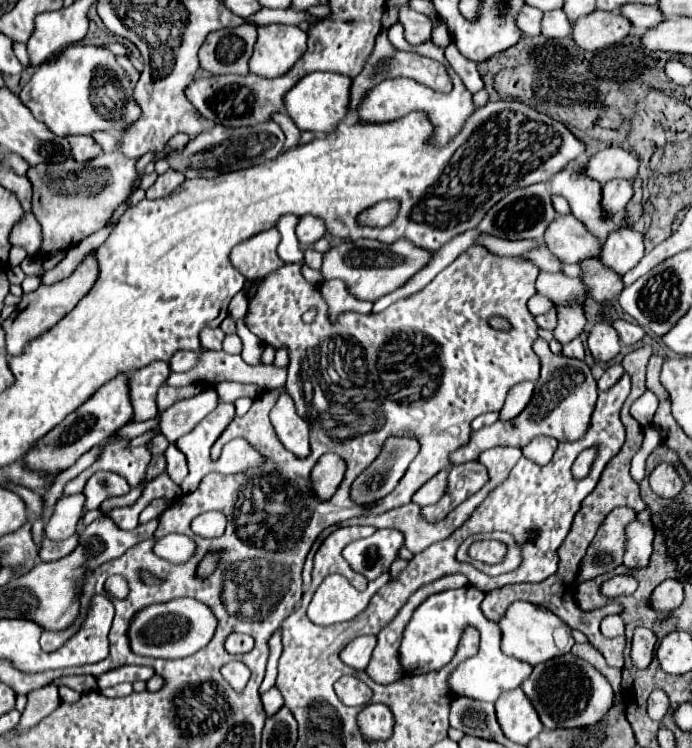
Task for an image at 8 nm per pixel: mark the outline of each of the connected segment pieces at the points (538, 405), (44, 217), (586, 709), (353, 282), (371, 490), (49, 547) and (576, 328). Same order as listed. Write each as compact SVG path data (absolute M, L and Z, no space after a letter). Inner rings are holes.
M541 338L535 342L535 352L541 358L541 376L535 384L535 392L527 408L513 420L505 422L499 420L493 426L487 426L483 430L477 430L471 434L471 440L467 446L451 454L453 464L461 464L467 460L477 460L477 454L481 450L493 448L493 446L517 446L523 448L527 446L533 438L537 436L553 436L559 442L569 442L569 440L579 440L585 436L591 424L591 414L597 402L597 382L591 374L591 368L577 358L567 358L567 356L555 356L547 342Z
M121 152L101 154L89 162L67 160L57 166L33 166L27 172L33 184L33 214L43 228L41 254L49 256L55 250L69 250L85 236L103 228L113 216L115 208L123 204L137 180L137 168L133 158Z
M565 654L547 660L543 664L537 664L533 668L533 674L521 684L521 688L527 694L527 698L533 702L541 722L549 730L593 726L601 722L613 700L613 690L609 682L603 678L603 674L595 670L589 662L573 654Z
M407 238L395 240L393 244L383 244L379 240L357 240L357 242L347 240L347 242L331 248L323 256L321 274L325 280L331 280L331 278L345 280L349 290L353 294L357 294L357 298L375 302L381 296L405 286L407 280L411 280L415 276L415 272L419 272L419 270L423 270L423 266L427 266L431 256L433 256L433 252L421 250L419 246L411 244Z
M389 438L379 458L353 482L353 502L369 506L389 494L397 486L399 478L403 478L407 466L417 456L417 450L419 444L415 438Z
M77 534L73 538L67 538L67 540L59 540L59 542L53 542L49 538L45 538L41 542L41 550L39 550L39 558L43 562L49 562L49 560L57 560L57 558L63 558L65 554L71 554L77 546Z
M561 304L557 308L557 316L559 316L559 324L553 330L555 340L559 340L561 344L571 342L575 336L581 334L583 326L585 326L585 312L581 306L571 306L571 304Z

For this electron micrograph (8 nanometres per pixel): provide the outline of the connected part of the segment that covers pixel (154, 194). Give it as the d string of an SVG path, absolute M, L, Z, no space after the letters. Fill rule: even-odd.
M167 170L165 174L161 174L157 178L157 182L147 190L147 198L149 200L157 200L157 198L165 198L169 196L175 188L179 188L183 184L185 176L183 174L177 174L175 170Z

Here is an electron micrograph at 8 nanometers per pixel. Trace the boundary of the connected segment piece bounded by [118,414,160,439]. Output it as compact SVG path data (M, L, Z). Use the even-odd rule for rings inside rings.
M158 414L154 419L151 419L148 421L129 422L118 431L118 434L119 436L125 437L128 439L135 438L151 429L158 427L159 420L160 420L160 414Z

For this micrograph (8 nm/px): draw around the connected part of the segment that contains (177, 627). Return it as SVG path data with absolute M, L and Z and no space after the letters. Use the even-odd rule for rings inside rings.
M179 598L171 600L169 604L151 604L143 610L139 610L127 630L129 646L139 656L153 656L153 658L185 658L195 654L197 650L205 648L213 634L215 634L217 620L213 618L213 612L209 606L191 600L191 598Z

